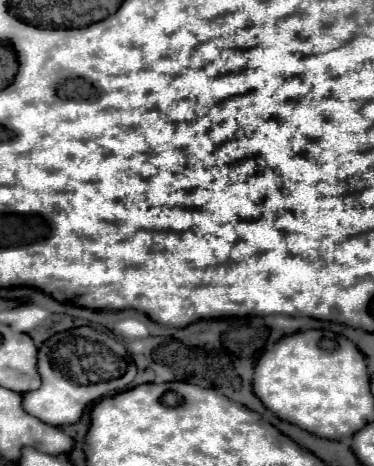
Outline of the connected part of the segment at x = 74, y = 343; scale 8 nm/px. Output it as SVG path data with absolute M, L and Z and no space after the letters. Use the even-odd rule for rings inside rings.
M72 328L66 332L58 332L52 334L46 342L42 342L38 346L38 354L36 354L36 368L40 374L40 388L32 390L32 392L24 392L22 394L22 408L52 426L62 426L62 424L74 424L76 420L80 420L84 408L94 402L100 400L102 396L110 396L114 392L122 392L130 386L130 382L136 376L136 366L130 360L130 356L126 354L124 344L110 332L98 332L94 328Z

